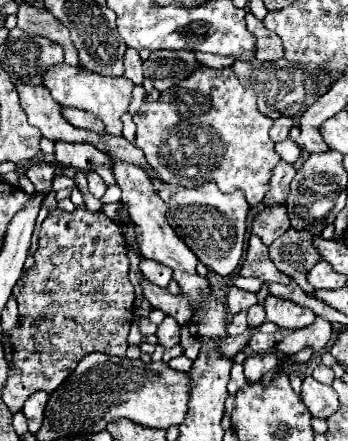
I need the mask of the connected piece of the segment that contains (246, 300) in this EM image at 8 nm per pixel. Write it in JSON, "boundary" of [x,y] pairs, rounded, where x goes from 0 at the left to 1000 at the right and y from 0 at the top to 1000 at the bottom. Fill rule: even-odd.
{"boundary":[[[667,651],[667,655],[655,660],[649,692],[655,692],[655,705],[661,705],[661,710],[707,705],[707,701],[724,696],[730,687],[736,687],[736,664],[718,664],[718,660],[701,660],[701,655],[684,655],[684,651]]]}

